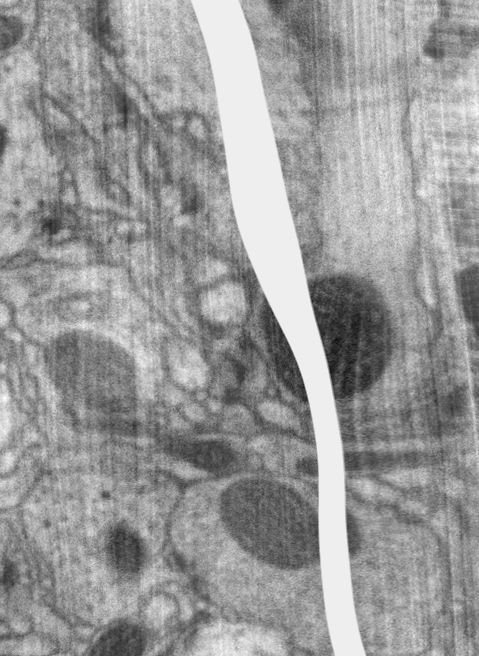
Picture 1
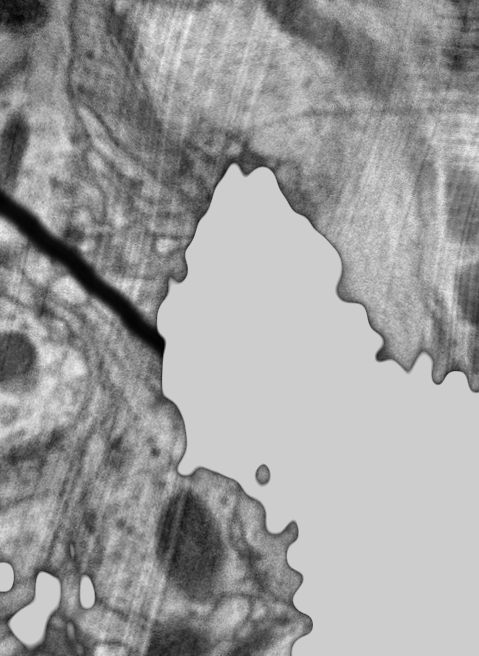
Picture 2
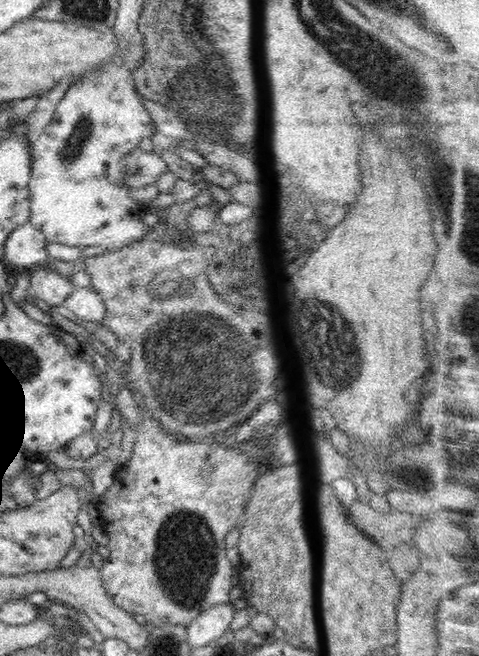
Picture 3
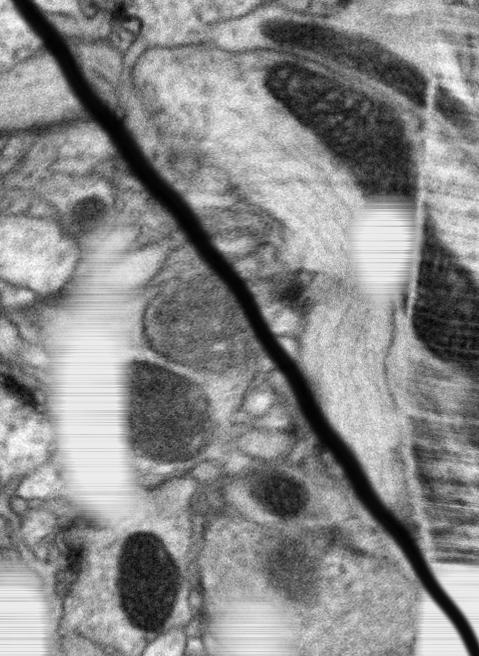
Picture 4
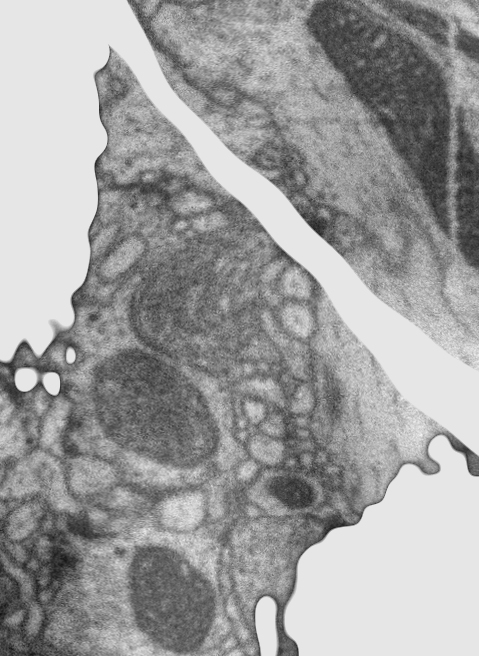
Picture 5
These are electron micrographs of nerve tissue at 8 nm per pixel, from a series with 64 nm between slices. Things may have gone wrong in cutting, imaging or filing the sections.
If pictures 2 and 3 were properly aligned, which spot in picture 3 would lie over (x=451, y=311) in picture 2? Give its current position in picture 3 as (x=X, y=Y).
(x=441, y=323)

